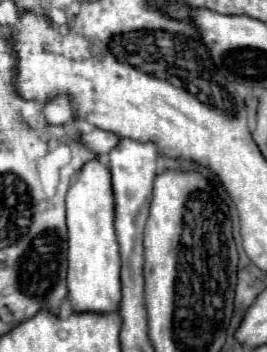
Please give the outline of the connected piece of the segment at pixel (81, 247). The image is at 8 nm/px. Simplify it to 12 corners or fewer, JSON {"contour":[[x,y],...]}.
{"contour":[[88,161],[66,195],[68,299],[120,305],[112,173]]}

